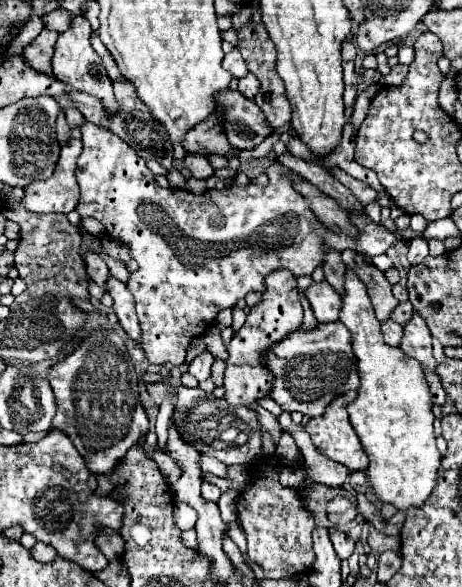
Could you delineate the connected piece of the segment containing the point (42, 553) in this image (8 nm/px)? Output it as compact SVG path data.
M36 543L32 547L32 555L34 559L42 559L42 563L48 563L56 557L56 551L50 547L50 545L44 545L44 543Z

